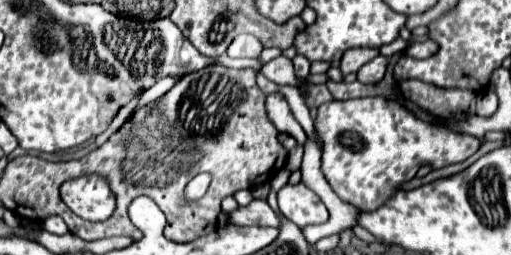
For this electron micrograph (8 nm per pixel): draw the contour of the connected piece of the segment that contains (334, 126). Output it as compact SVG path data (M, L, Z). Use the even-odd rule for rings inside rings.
M382 96L322 104L318 108L316 130L324 140L322 172L328 184L342 202L356 206L360 212L374 212L384 206L422 166L428 164L432 170L438 170L460 164L480 148L478 138L424 122L398 102L390 102Z

